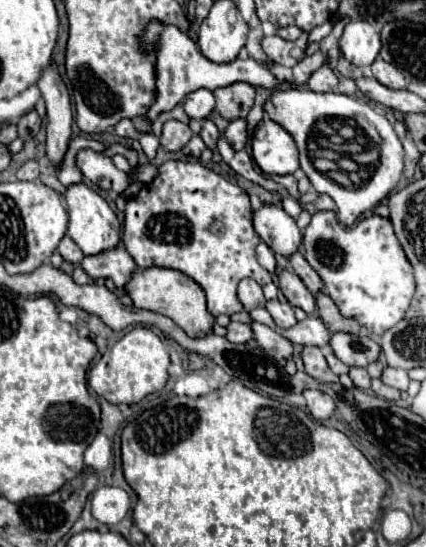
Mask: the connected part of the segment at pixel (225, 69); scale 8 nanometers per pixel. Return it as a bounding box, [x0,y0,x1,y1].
[143,23,279,123]

